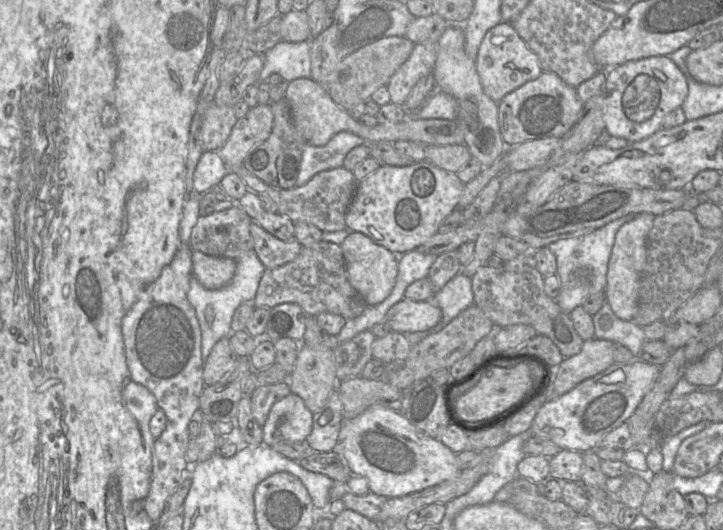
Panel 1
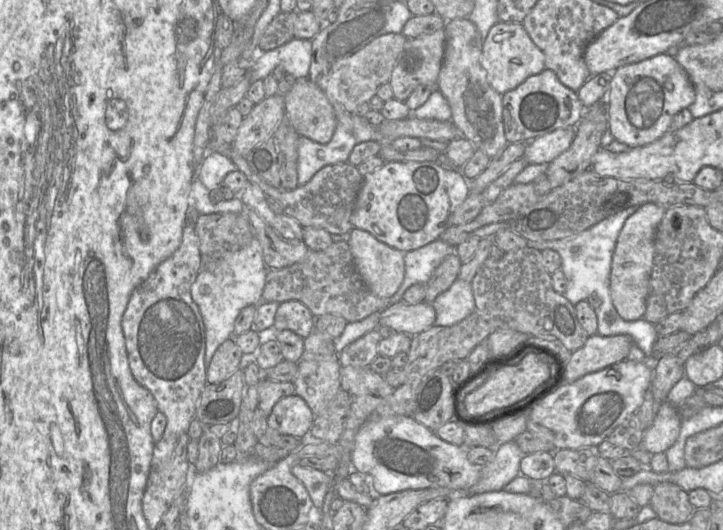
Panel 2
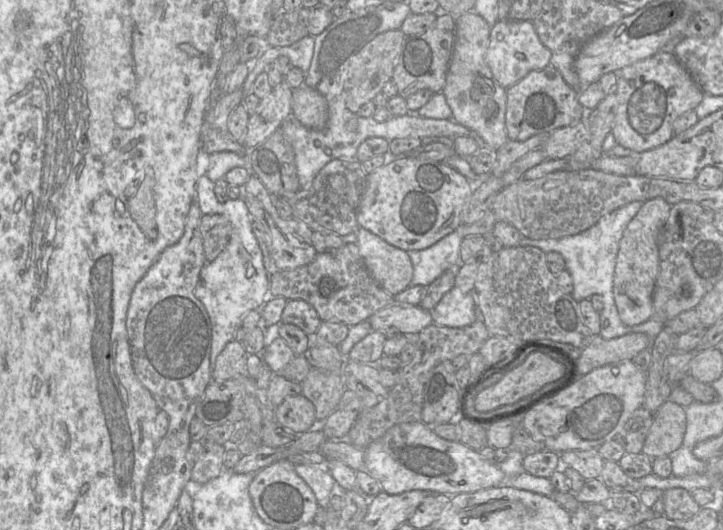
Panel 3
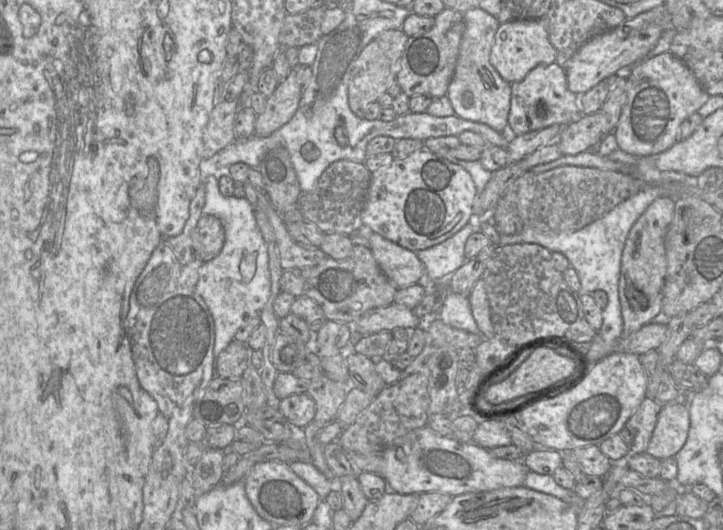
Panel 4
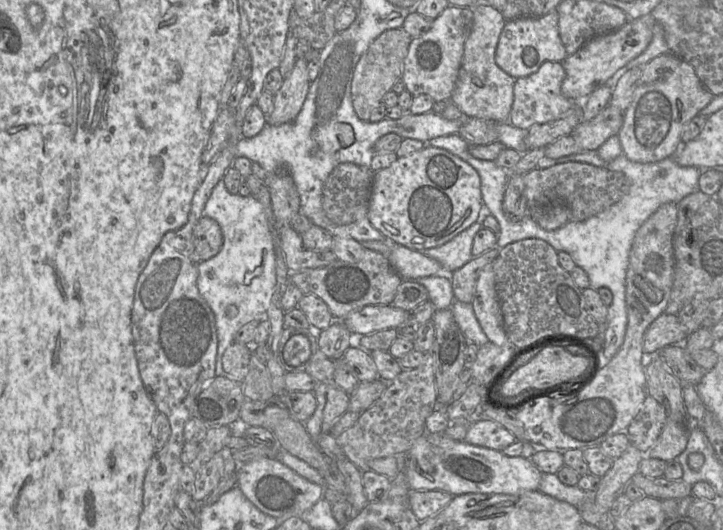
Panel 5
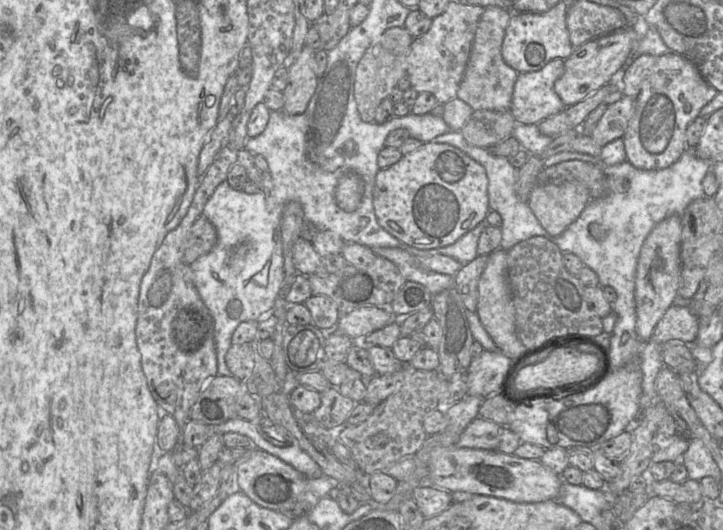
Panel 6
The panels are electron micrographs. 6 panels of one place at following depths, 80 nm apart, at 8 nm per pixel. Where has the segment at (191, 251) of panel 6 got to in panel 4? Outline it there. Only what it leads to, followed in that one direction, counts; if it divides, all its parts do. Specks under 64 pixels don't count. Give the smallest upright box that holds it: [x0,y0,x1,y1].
[197,215,225,262]

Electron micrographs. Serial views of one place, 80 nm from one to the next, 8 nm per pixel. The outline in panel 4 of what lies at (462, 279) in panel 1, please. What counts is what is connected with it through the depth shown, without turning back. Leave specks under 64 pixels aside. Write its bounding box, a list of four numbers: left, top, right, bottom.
[433,289,480,334]

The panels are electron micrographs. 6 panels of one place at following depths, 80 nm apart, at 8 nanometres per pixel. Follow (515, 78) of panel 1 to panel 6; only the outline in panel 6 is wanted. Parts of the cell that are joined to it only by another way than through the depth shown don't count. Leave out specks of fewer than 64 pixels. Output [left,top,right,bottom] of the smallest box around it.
[502,1,574,73]

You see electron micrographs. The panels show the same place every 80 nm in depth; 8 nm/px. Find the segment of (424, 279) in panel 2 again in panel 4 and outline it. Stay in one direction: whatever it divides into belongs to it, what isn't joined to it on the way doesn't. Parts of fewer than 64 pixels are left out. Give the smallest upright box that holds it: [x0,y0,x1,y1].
[416,219,481,285]

